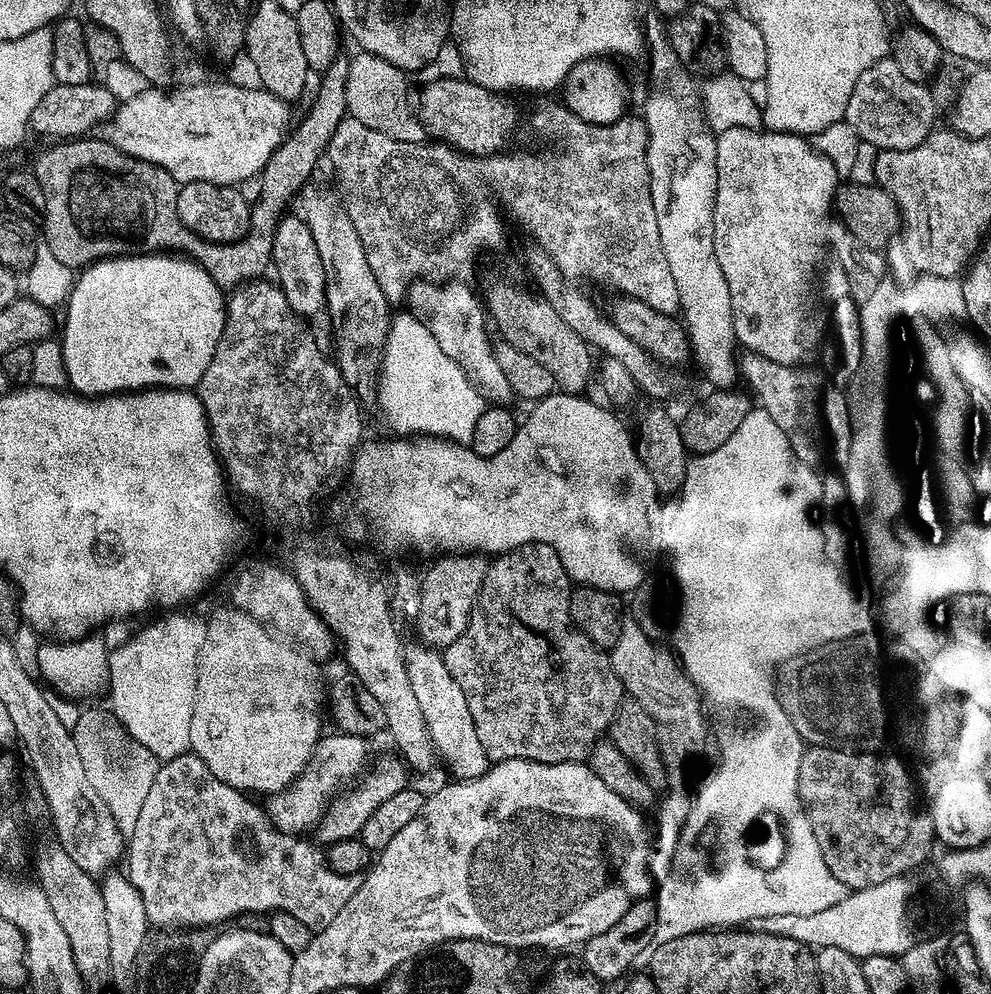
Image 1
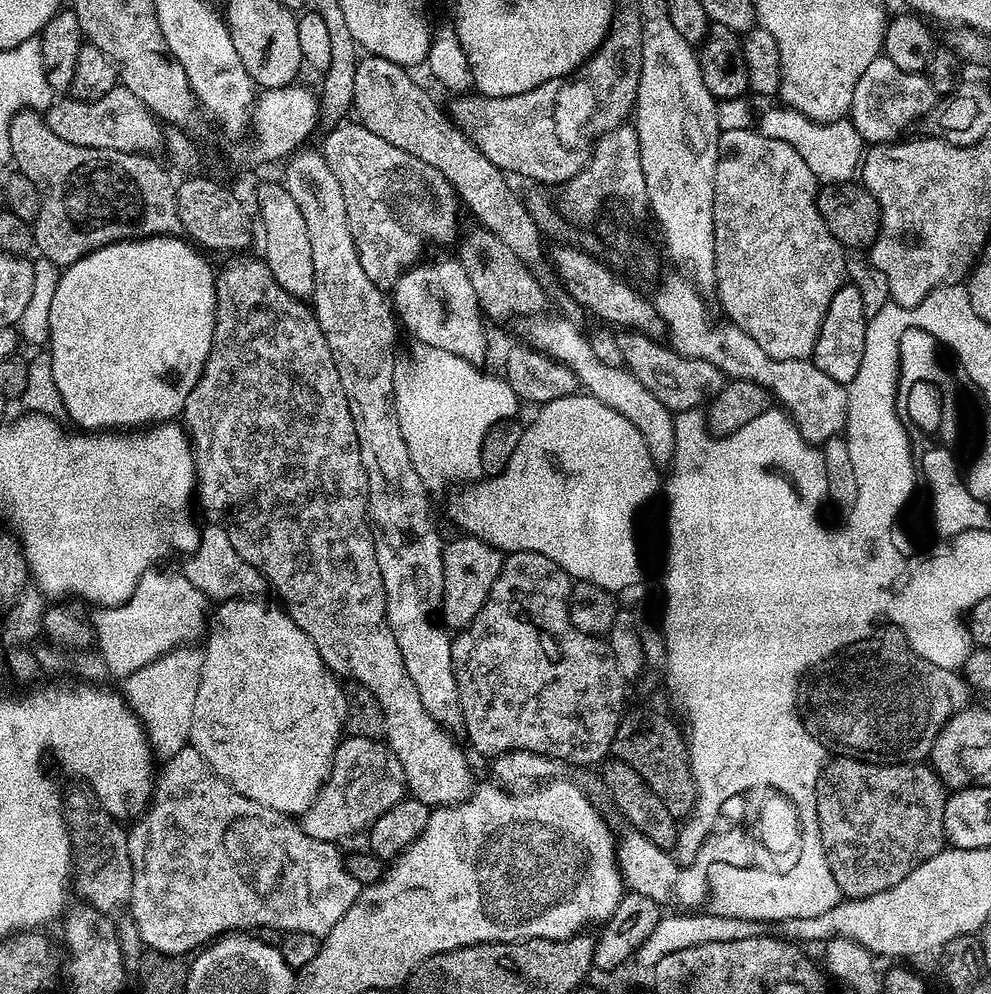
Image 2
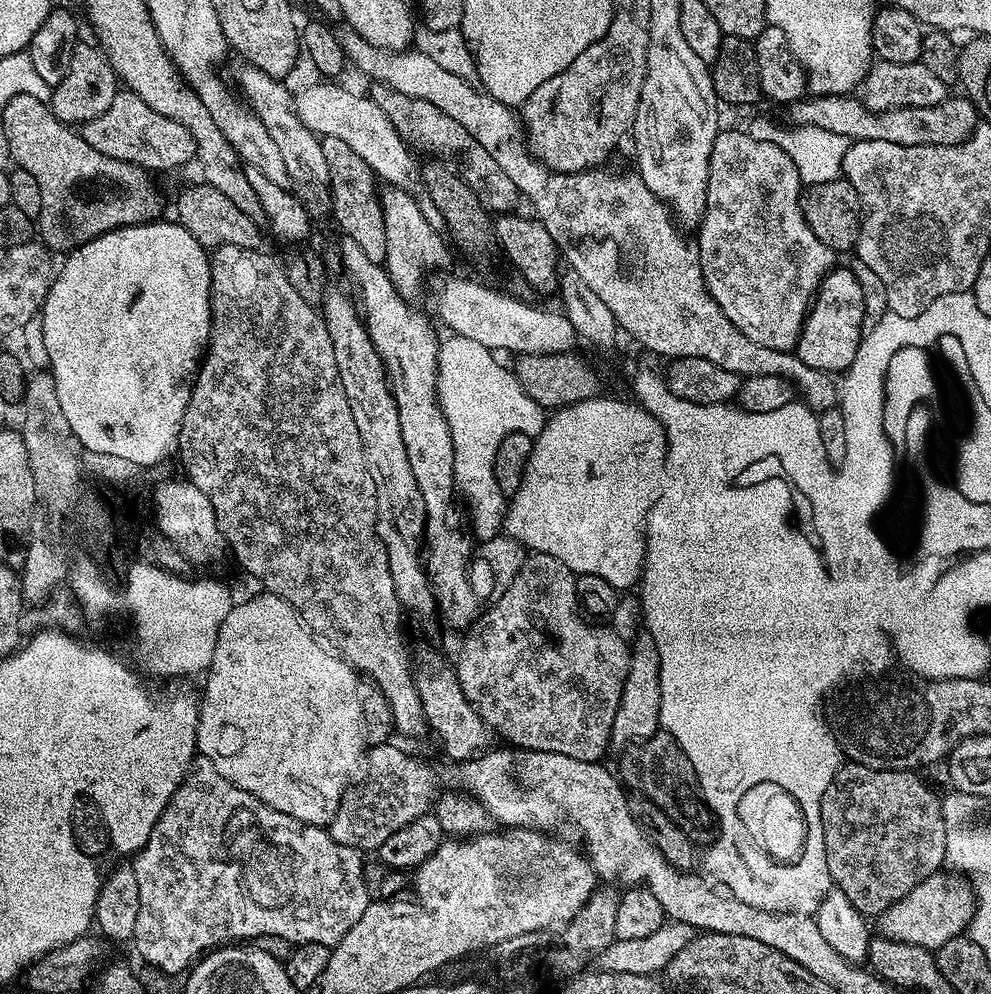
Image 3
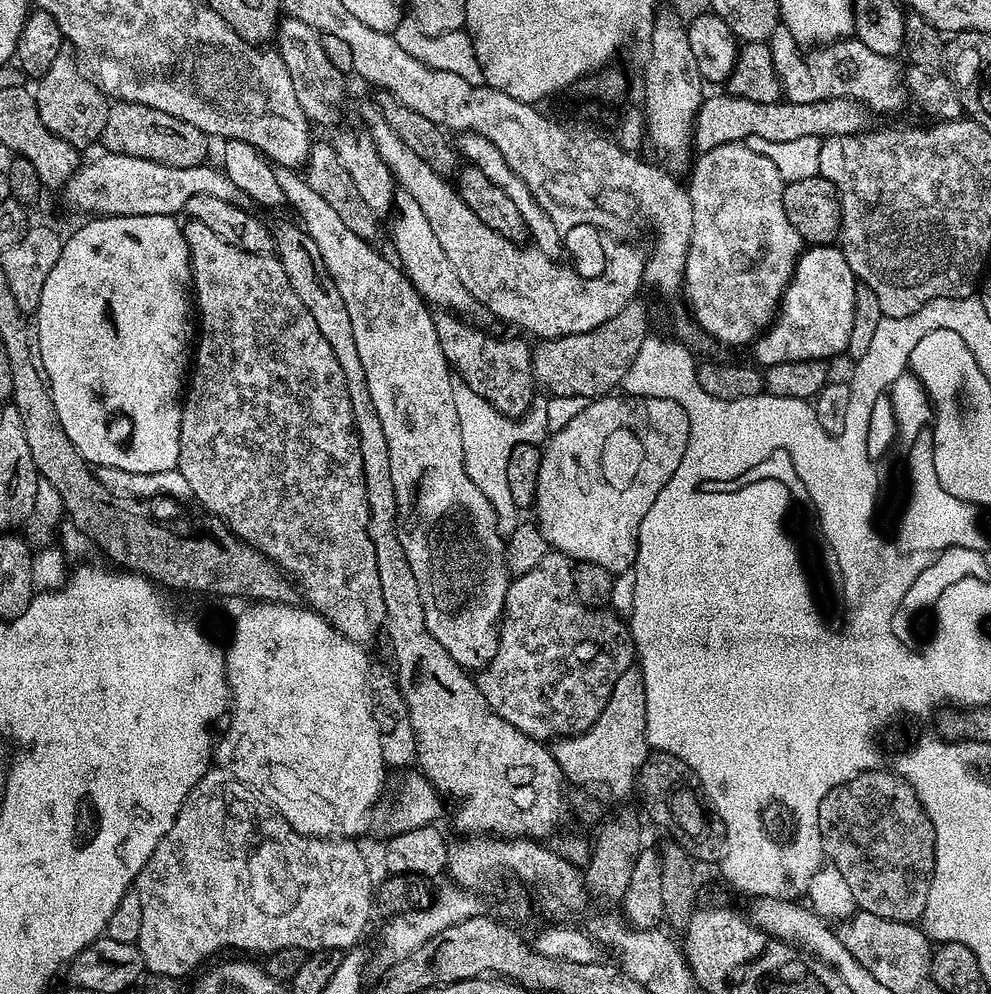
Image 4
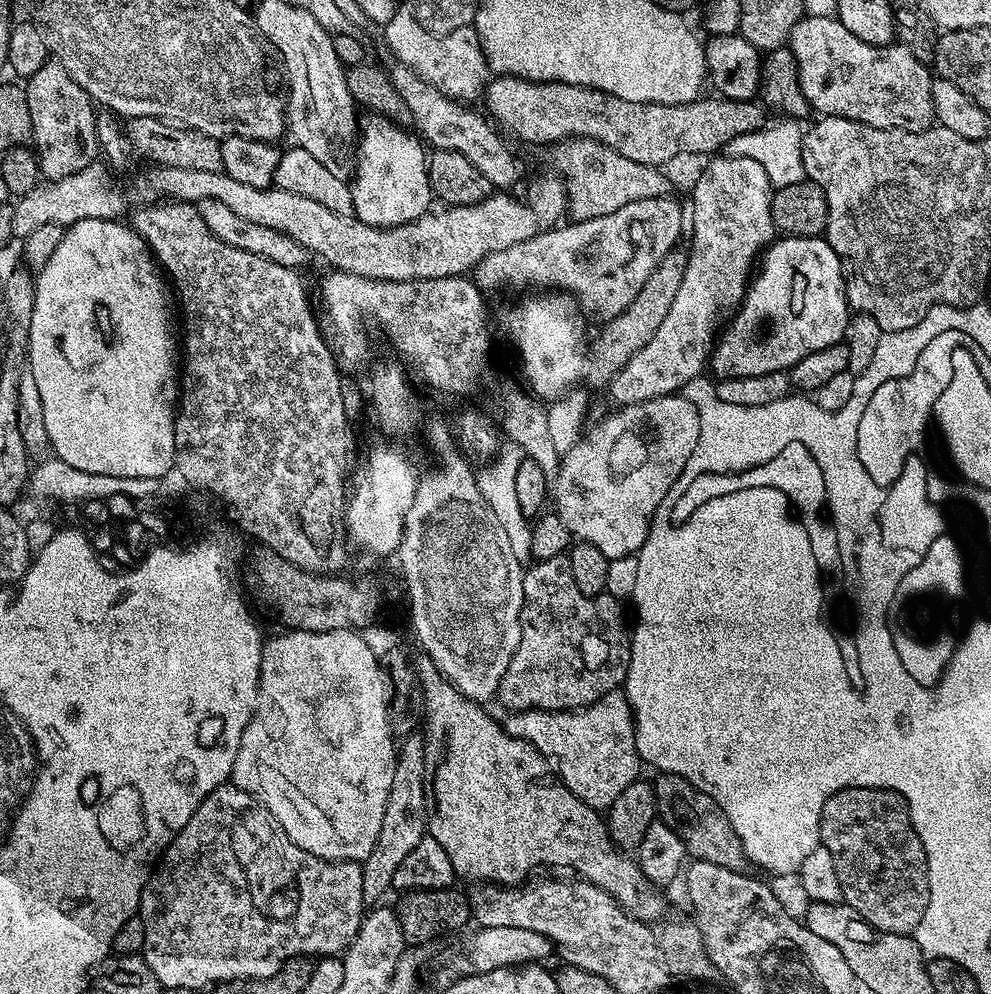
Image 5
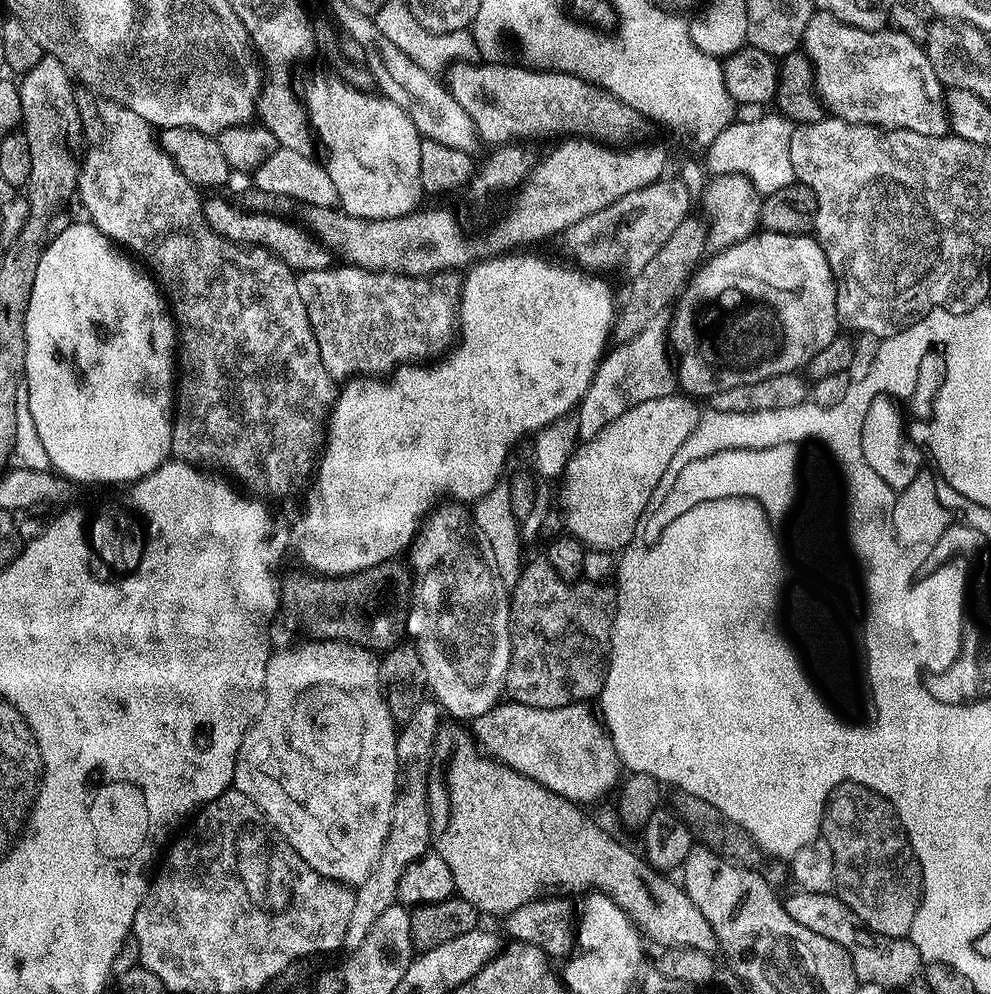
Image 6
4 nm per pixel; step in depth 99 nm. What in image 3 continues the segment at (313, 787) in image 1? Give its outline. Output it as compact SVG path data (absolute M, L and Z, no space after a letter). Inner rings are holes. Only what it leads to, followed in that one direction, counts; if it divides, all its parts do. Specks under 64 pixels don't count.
M395 743L373 744L366 752L366 767L363 769L364 781L355 788L349 787L342 799L334 818L327 824L326 831L342 846L350 846L361 853L375 853L394 834L394 830L400 830L419 816L425 815L433 807L432 796L432 772L420 760L415 760L408 752L395 748Z

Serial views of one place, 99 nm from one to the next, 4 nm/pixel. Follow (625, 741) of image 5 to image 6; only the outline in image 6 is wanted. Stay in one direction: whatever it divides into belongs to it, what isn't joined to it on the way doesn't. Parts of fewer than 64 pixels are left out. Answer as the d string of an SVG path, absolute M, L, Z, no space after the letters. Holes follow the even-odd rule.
M506 700L471 721L471 735L497 763L546 786L552 793L587 804L602 797L612 786L614 788L620 778L620 763L613 742L589 708L585 703L534 708Z

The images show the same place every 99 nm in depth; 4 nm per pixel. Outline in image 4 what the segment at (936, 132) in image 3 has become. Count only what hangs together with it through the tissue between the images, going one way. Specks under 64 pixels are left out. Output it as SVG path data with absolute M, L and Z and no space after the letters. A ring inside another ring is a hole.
M709 95L700 105L696 115L696 127L692 130L692 143L697 153L714 150L714 146L745 142L751 135L766 138L769 142L791 142L796 138L830 136L853 136L869 131L870 113L865 104L850 98L832 98L822 102L790 102L781 99L780 103L750 102L746 98Z

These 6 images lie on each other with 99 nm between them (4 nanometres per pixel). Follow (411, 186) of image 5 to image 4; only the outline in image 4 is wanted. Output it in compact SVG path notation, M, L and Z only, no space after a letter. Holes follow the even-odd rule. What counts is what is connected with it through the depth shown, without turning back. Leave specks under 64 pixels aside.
M403 190L397 191L392 218L392 240L400 255L398 264L408 281L416 288L416 293L429 305L437 304L437 309L472 318L478 312L476 299L472 297L470 290L466 290L466 286L462 286L458 274L454 274L454 266L450 266L450 258L446 258L442 246L438 246L438 238L434 238L434 230L430 230L430 222L426 222L426 214L422 214L418 202L414 202L414 198L410 198L410 194Z

